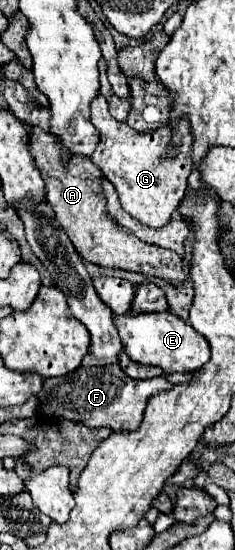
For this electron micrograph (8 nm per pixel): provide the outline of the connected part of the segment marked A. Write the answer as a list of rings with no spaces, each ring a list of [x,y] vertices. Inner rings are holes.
[[[31,126],[29,134],[29,152],[35,158],[37,168],[41,170],[41,176],[45,180],[47,190],[47,202],[53,206],[55,218],[59,226],[69,234],[69,240],[73,242],[79,256],[87,262],[109,266],[109,268],[125,268],[135,272],[145,272],[149,276],[165,278],[173,284],[183,282],[183,262],[179,254],[173,254],[173,250],[165,250],[161,246],[153,246],[147,242],[141,242],[133,232],[121,228],[105,208],[105,196],[99,184],[99,178],[103,176],[101,170],[85,156],[73,156],[63,158],[63,146],[53,138],[51,132],[43,132],[39,126]]]

